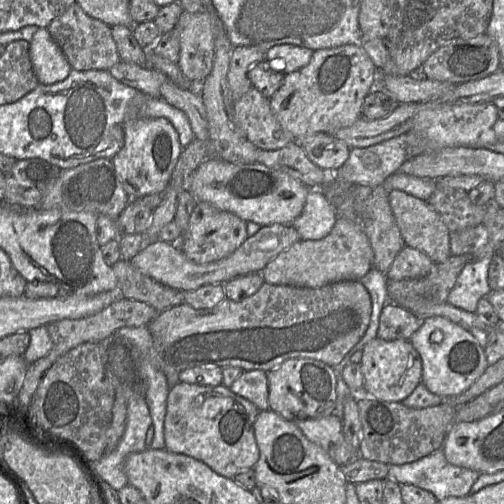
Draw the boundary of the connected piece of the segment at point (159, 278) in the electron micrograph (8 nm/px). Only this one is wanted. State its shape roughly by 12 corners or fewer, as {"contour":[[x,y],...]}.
{"contour":[[290,225],[261,229],[229,257],[189,260],[157,240],[129,262],[178,291],[261,273],[300,240]]}

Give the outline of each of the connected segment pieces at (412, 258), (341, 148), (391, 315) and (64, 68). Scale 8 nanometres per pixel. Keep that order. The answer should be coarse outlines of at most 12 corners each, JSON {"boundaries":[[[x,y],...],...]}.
{"boundaries":[[[404,246],[386,273],[388,280],[426,277],[434,263]],[[319,133],[302,143],[308,159],[326,173],[341,168],[350,148]],[[388,302],[381,311],[377,337],[407,340],[422,320]],[[46,28],[29,43],[41,85],[65,80],[72,70]]]}

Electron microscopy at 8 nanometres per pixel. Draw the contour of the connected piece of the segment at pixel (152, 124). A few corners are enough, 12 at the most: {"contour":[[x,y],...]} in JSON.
{"contour":[[166,118],[128,119],[111,159],[131,199],[164,191],[184,149]]}

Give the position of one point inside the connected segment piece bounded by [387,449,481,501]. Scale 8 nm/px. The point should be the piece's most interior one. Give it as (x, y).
(433, 473)

